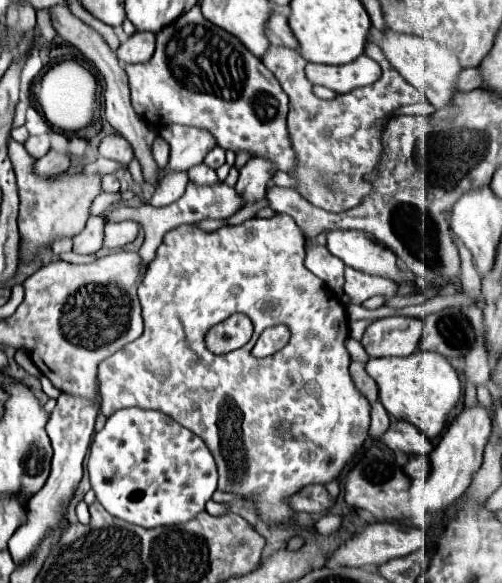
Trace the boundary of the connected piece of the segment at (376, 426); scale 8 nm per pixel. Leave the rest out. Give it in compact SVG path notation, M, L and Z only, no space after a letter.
M377 400L373 406L371 406L371 430L369 430L369 434L373 436L373 438L381 438L381 434L389 428L389 414L387 414L387 410L383 408L383 404Z

